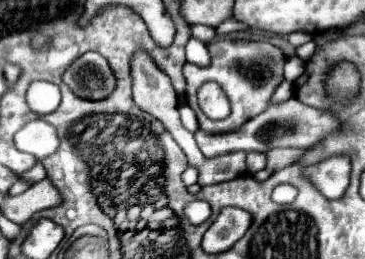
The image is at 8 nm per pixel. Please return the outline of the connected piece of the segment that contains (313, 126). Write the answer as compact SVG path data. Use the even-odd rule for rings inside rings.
M292 96L280 104L270 104L254 120L248 120L238 132L228 132L226 136L210 136L198 130L196 142L206 158L216 158L216 156L238 152L238 150L268 152L272 148L310 148L318 140L326 138L326 134L338 132L338 130L340 130L340 122L334 120L330 112L320 112L316 108L310 108Z

